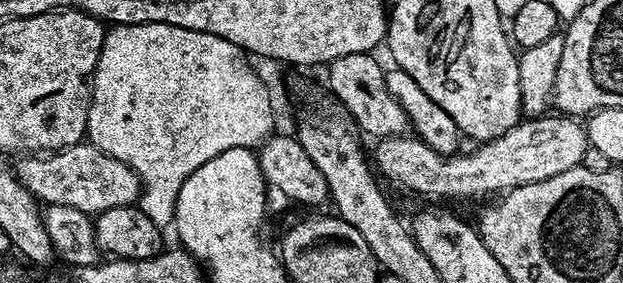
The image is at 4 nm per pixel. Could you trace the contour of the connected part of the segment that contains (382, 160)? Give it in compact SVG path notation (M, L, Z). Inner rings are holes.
M536 116L521 121L513 130L477 145L473 154L439 154L422 139L399 134L375 143L374 166L396 186L425 194L428 198L478 198L482 194L507 192L516 186L550 180L558 172L581 165L588 151L588 131L572 116Z

